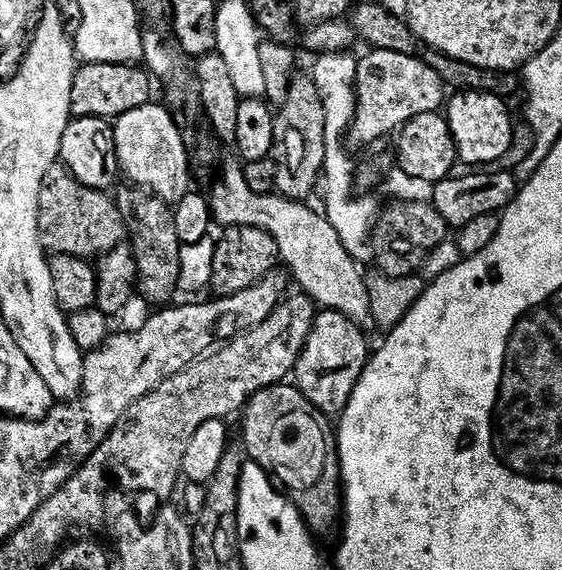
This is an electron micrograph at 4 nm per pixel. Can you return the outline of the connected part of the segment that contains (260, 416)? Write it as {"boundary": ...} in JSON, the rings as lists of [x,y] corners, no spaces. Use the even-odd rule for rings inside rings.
{"boundary":[[[284,381],[276,383],[274,387],[266,387],[261,389],[255,395],[252,395],[247,400],[246,407],[241,412],[241,418],[243,418],[243,438],[241,438],[241,444],[246,451],[246,458],[250,462],[256,463],[259,468],[266,471],[268,476],[272,480],[285,483],[289,487],[287,492],[288,498],[291,503],[294,504],[295,508],[299,511],[299,515],[302,516],[304,523],[310,528],[312,534],[322,537],[322,535],[329,534],[335,527],[337,527],[338,521],[342,516],[342,480],[340,479],[340,465],[339,465],[339,454],[338,450],[334,447],[334,444],[327,439],[327,427],[325,424],[324,416],[320,415],[316,407],[299,391],[298,387],[292,385],[290,382]]]}

